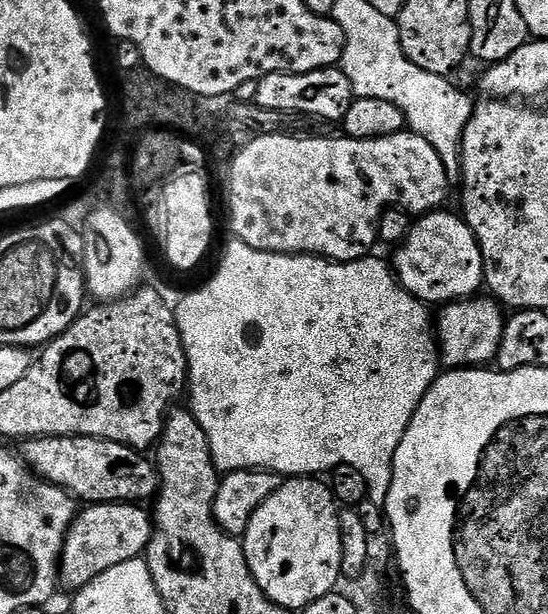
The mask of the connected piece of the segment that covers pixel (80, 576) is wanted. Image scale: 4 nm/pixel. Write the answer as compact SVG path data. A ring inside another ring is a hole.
M96 503L87 506L86 511L79 510L74 516L74 523L66 534L66 540L62 546L62 557L60 560L60 579L71 589L84 586L88 581L92 581L100 573L112 569L112 565L120 565L124 561L132 561L139 558L145 552L150 538L154 532L152 515L149 510L145 511L145 506L133 503Z

